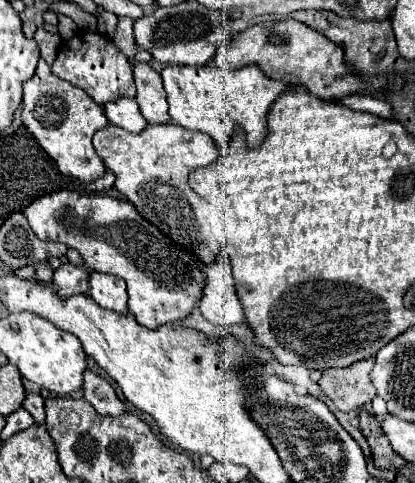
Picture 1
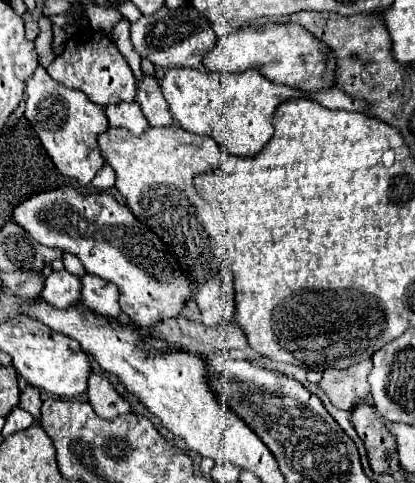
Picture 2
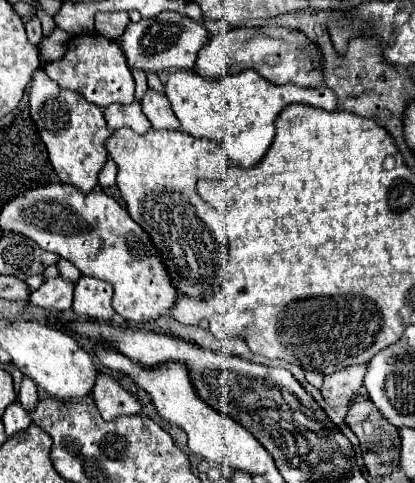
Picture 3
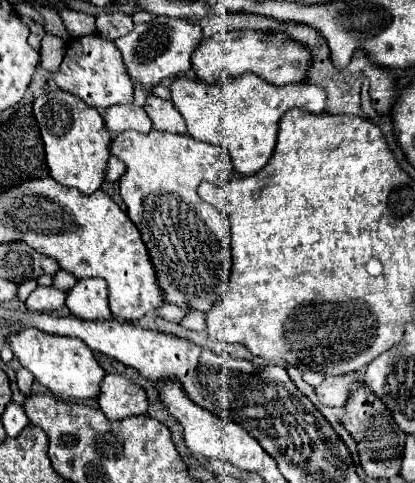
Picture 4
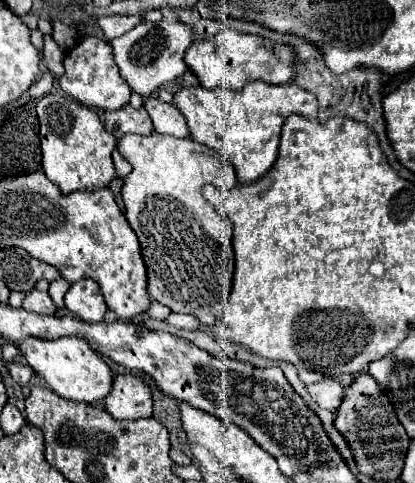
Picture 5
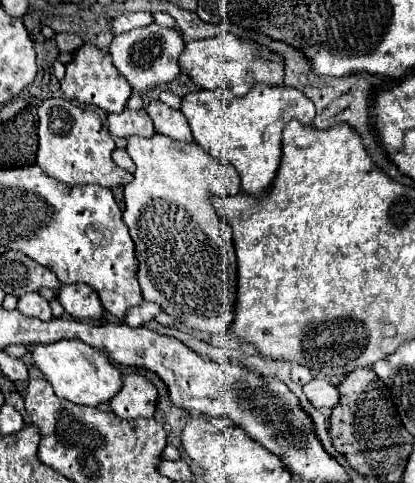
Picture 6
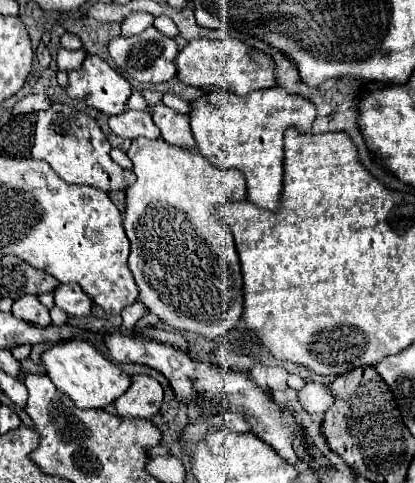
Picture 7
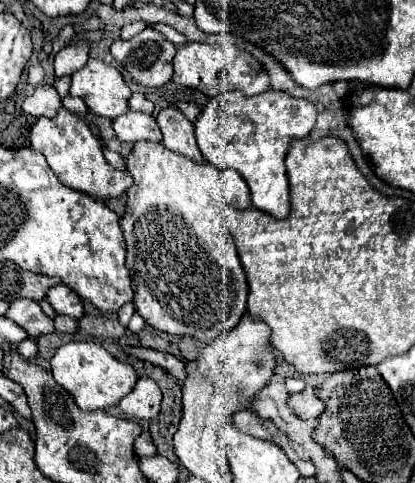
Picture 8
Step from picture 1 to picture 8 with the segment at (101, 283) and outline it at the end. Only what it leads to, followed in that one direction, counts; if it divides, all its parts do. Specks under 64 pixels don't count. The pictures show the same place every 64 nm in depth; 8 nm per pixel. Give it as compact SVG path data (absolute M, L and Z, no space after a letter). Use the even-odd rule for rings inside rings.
M58 284L58 286L52 286L46 294L46 300L50 302L50 306L58 312L58 314L66 314L66 316L72 316L72 318L82 318L84 314L84 308L82 308L82 300L80 296L76 296L68 286L64 284Z

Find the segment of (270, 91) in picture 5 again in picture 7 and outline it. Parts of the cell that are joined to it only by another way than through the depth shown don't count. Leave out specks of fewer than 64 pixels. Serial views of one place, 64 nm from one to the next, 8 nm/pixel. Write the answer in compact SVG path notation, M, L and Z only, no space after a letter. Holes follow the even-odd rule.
M268 88L260 92L252 92L248 96L236 96L232 92L210 92L202 98L198 98L192 104L190 112L190 124L192 124L192 134L198 144L198 150L204 158L208 158L214 166L218 168L236 168L246 176L246 186L248 186L248 200L260 208L266 208L270 212L278 212L280 208L280 194L282 194L282 184L284 184L284 170L282 170L282 160L284 160L284 132L288 128L296 128L298 132L310 132L312 122L316 118L316 108L310 100L288 94L284 88Z

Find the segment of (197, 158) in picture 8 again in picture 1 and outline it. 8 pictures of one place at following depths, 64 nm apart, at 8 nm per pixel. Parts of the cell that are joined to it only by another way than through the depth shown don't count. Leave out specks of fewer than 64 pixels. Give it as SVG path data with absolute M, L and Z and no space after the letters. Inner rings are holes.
M136 62L134 64L134 80L136 80L136 90L138 90L136 102L140 106L142 116L150 124L170 122L166 92L164 92L160 74L150 64Z

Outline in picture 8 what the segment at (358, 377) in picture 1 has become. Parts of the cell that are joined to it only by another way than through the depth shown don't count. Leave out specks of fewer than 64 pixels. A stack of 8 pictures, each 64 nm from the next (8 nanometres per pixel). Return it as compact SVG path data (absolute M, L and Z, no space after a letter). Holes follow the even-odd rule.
M306 386L306 390L300 394L292 394L288 398L288 406L292 414L298 416L300 420L314 420L324 410L324 402L316 400L316 388L312 386Z

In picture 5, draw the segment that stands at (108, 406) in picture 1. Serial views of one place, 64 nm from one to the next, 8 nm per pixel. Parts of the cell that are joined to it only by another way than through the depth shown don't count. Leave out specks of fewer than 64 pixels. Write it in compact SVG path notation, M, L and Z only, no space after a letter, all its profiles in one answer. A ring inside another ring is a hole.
M132 374L116 376L112 392L104 402L106 412L116 420L136 420L152 416L152 392L138 376Z

